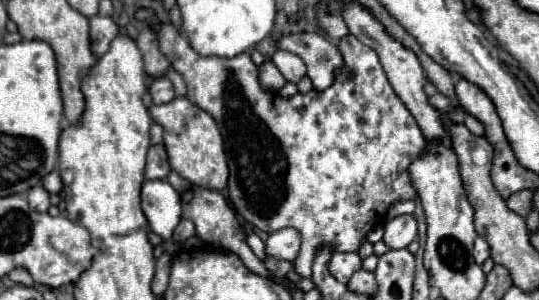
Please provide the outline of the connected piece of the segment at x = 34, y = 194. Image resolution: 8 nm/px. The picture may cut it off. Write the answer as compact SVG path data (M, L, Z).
M41 185L29 189L29 205L33 207L33 211L45 213L49 209L49 193Z

